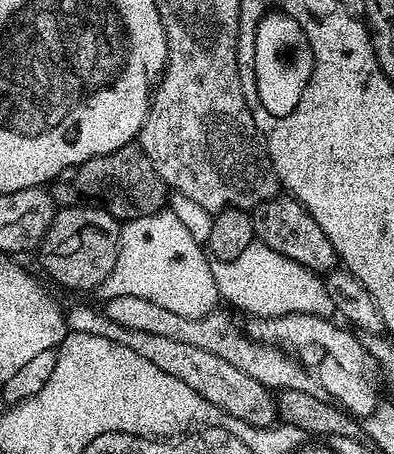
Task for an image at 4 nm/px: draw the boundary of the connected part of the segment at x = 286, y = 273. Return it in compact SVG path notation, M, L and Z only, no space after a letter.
M257 240L246 248L234 260L228 262L212 263L212 274L216 282L219 297L232 304L233 309L252 314L254 316L274 316L281 318L288 315L316 315L333 317L335 315L332 298L328 298L325 279L319 273L310 268L300 266L300 262L292 262L292 258L284 258L284 254L278 254L271 247L264 246Z

